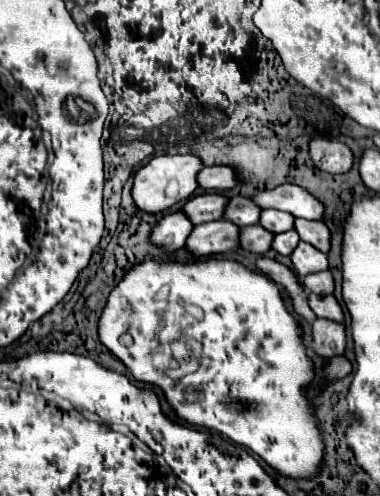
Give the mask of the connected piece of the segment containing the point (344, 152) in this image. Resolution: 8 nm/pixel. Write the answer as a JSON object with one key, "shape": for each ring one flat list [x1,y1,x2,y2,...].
{"shape":[[313,137,309,141,309,157,327,173,347,173,353,165,353,153,347,145,321,137]]}

